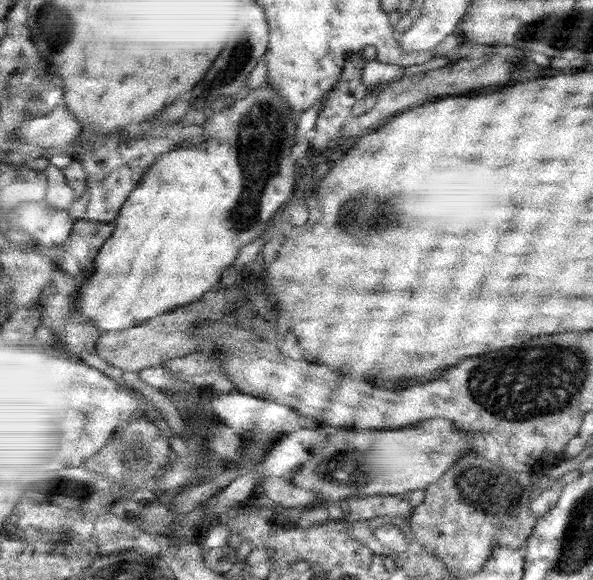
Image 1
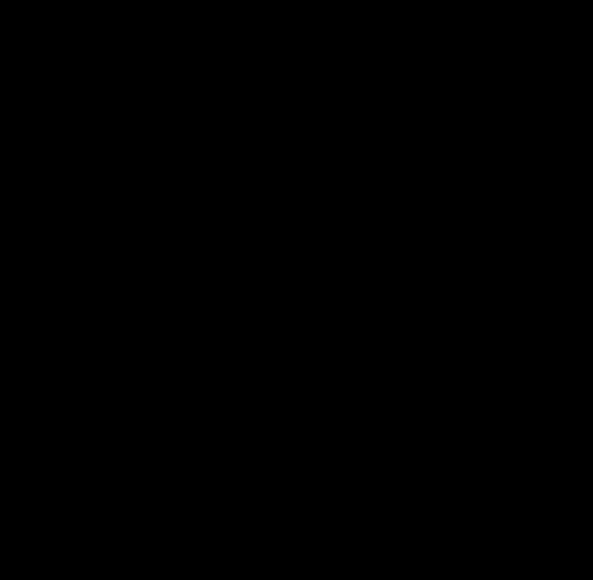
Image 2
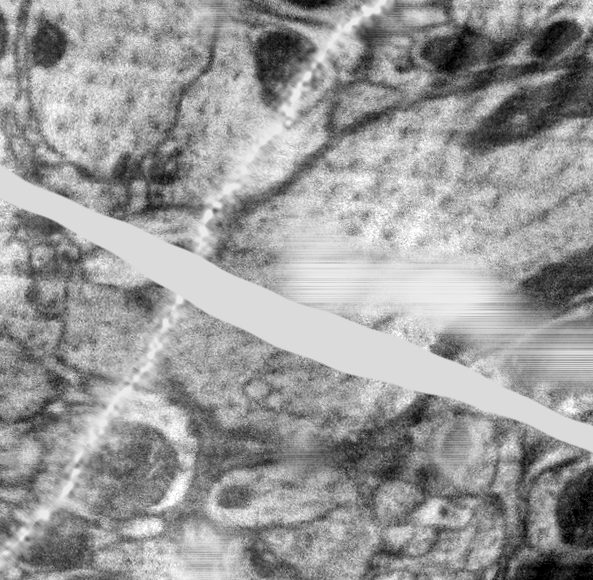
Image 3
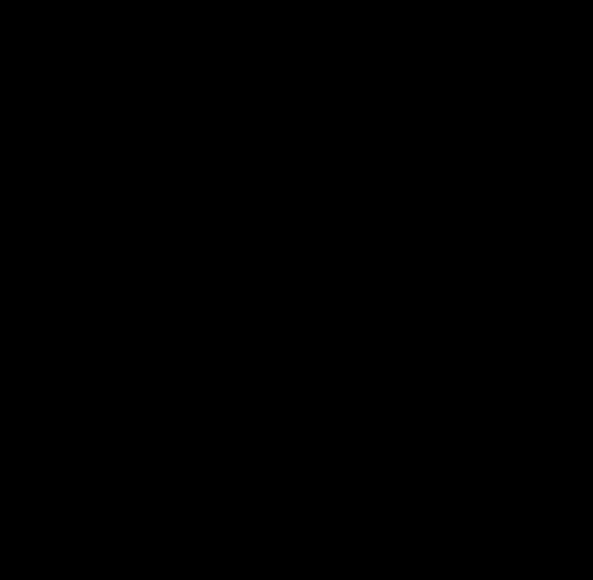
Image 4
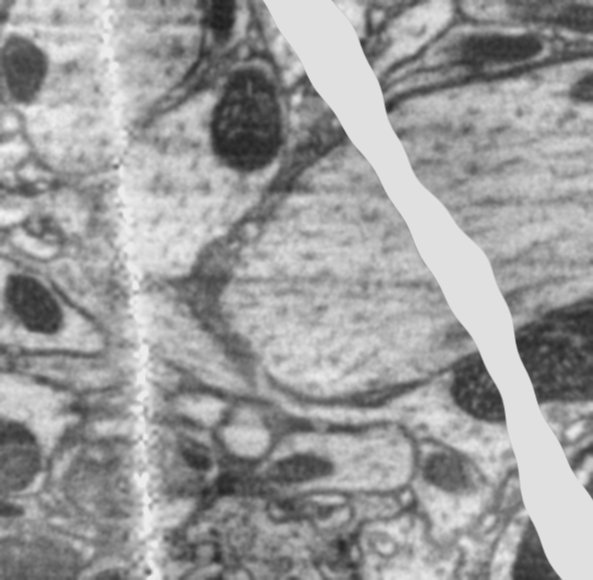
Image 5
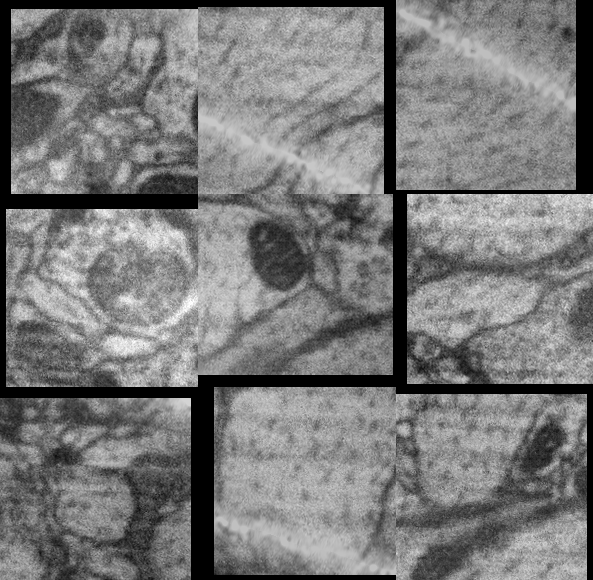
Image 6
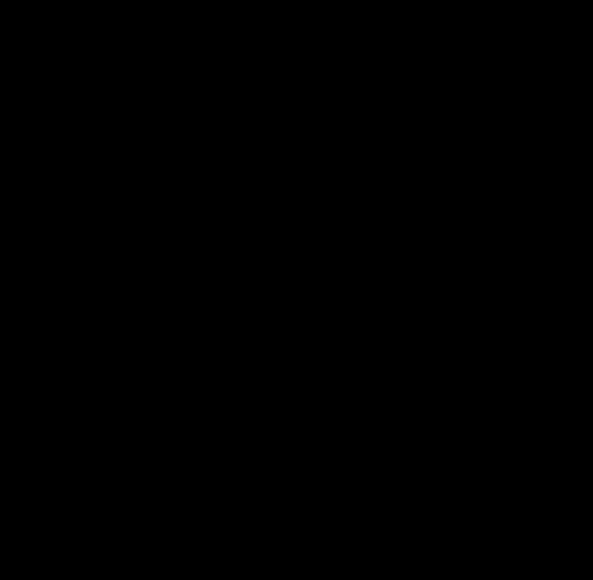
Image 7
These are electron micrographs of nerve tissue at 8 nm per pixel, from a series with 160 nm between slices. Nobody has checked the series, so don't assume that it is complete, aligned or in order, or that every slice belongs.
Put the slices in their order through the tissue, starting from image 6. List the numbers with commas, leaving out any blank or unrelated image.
6, 3, 5, 1

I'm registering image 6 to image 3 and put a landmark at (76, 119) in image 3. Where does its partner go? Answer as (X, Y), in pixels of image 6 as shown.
(272, 515)

